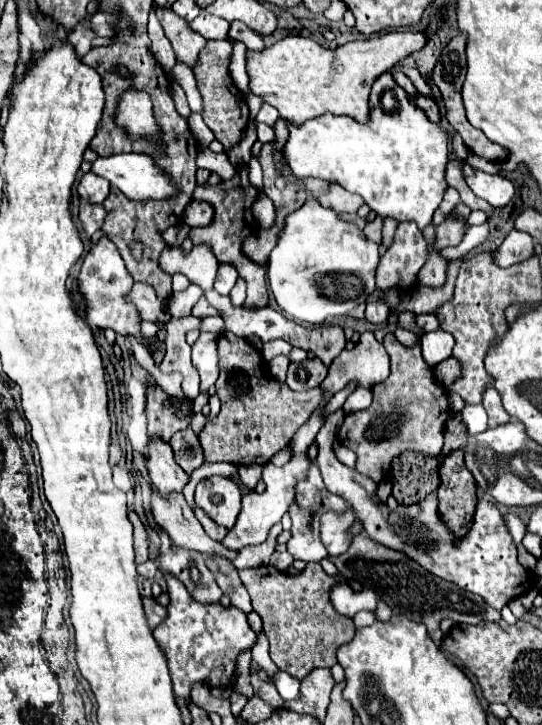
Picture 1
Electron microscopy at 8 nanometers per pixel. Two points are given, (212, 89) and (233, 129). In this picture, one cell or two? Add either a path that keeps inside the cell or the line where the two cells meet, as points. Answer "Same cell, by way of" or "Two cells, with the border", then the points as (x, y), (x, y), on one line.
Same cell, by way of (230, 124)

